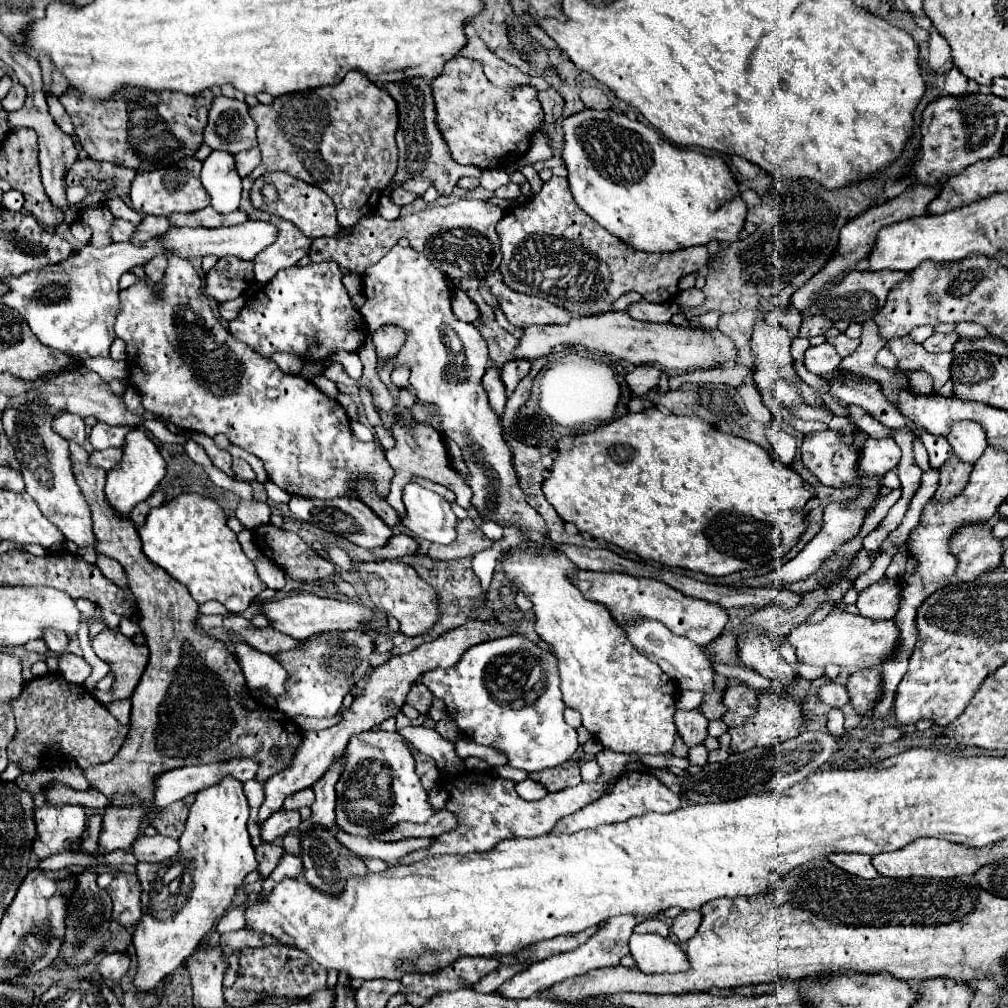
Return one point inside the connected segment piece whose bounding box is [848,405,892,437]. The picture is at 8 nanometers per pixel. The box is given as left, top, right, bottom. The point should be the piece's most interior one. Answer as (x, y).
(869, 425)

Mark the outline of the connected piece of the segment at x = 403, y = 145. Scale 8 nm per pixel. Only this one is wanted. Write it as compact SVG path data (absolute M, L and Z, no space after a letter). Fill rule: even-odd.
M408 79L402 83L388 83L386 91L396 99L398 111L400 111L400 127L396 133L396 143L400 149L400 161L398 161L398 171L394 179L388 183L384 191L390 191L392 185L402 185L412 177L422 177L430 179L432 187L438 191L440 197L450 197L452 189L456 187L458 179L462 175L480 175L482 169L474 165L458 165L452 161L446 141L442 139L438 127L436 127L436 109L434 109L434 99L432 99L432 89L428 79ZM424 95L424 97L422 97Z

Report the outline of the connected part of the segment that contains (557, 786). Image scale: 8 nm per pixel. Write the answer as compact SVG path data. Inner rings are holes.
M566 761L562 765L556 765L554 769L546 769L546 771L542 769L538 773L530 773L528 777L542 783L550 793L562 791L566 787L574 787L582 781L580 779L580 767L574 761Z

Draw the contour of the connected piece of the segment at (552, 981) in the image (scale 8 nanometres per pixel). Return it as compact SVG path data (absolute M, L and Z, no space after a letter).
M618 915L618 917L612 917L584 945L576 947L574 951L552 955L550 959L544 959L544 961L538 961L534 965L528 965L522 973L516 973L512 979L508 979L496 993L502 995L502 997L510 997L510 999L530 999L530 997L538 995L540 991L546 991L546 989L554 987L556 983L562 983L564 979L570 979L570 977L576 977L576 975L584 975L584 973L588 973L592 969L600 969L600 967L614 967L614 965L620 963L620 959L624 955L630 953L628 939L632 935L634 925L636 925L634 915Z

